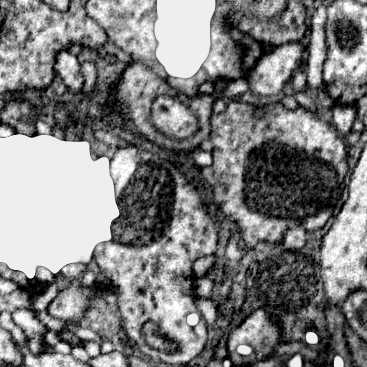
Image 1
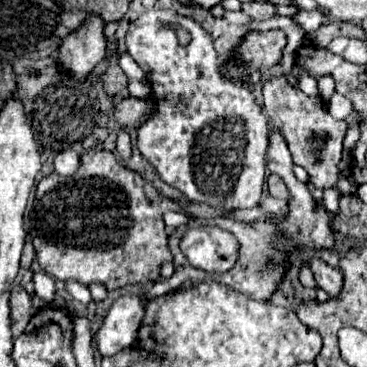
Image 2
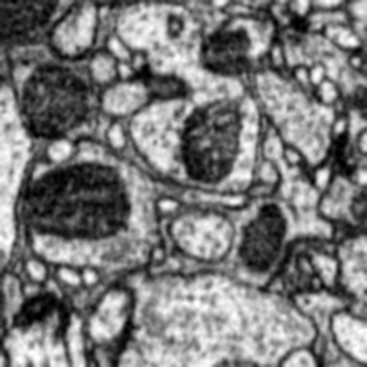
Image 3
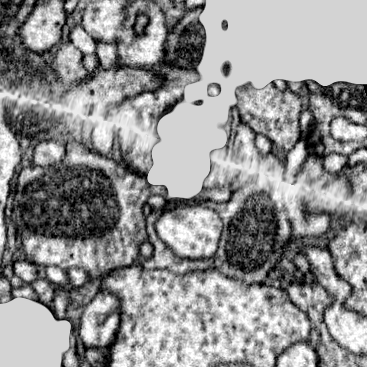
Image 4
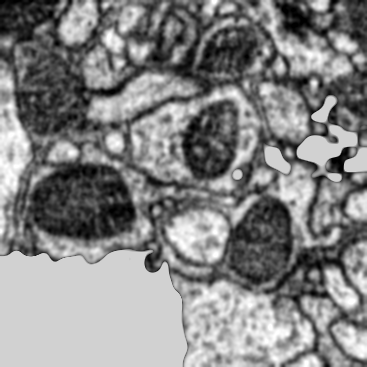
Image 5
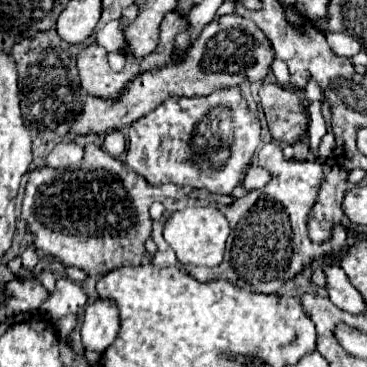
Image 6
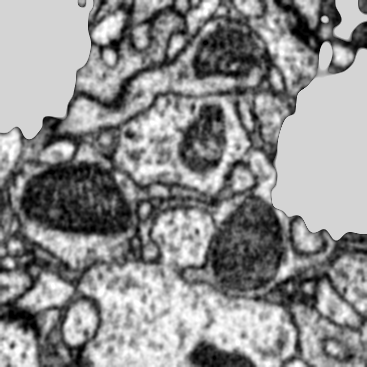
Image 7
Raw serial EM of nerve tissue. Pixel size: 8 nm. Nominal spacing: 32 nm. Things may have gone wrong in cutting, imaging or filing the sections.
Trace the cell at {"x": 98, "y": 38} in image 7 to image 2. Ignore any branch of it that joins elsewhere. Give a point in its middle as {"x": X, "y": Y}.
{"x": 134, "y": 71}

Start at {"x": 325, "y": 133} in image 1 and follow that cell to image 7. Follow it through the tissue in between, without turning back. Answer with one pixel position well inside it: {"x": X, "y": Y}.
{"x": 86, "y": 212}

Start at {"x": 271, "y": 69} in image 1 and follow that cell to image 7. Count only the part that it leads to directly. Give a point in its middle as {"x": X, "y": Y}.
{"x": 83, "y": 319}

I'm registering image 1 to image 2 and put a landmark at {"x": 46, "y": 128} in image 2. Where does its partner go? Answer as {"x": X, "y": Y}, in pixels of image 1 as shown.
{"x": 305, "y": 275}

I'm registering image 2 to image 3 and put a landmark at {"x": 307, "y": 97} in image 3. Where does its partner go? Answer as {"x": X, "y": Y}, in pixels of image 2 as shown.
{"x": 315, "y": 113}

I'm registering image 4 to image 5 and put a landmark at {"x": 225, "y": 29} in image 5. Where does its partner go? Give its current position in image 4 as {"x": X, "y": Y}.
{"x": 192, "y": 21}

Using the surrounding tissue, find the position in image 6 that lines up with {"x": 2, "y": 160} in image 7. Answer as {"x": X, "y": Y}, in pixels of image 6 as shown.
{"x": 12, "y": 169}

